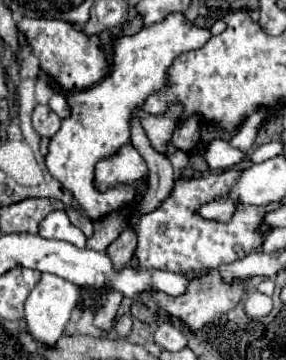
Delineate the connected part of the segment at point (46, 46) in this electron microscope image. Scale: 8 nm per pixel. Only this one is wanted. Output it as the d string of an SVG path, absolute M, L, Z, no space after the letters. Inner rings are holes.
M27 19L19 21L19 31L23 31L29 41L33 55L41 61L41 69L47 71L65 91L79 91L95 85L107 73L105 51L99 47L99 39L87 37L83 31L67 21L59 19Z

